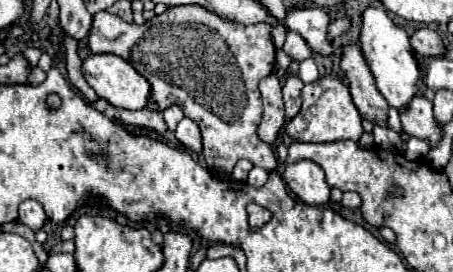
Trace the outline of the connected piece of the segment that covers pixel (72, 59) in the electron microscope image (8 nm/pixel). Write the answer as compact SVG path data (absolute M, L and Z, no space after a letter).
M64 36L64 48L66 48L66 68L68 68L68 80L70 80L70 84L86 98L86 100L90 100L90 102L94 102L98 96L96 96L96 92L86 84L86 80L84 80L84 76L82 76L82 60L80 60L80 56L78 56L78 42L76 40L72 40L72 38L68 38L68 36Z

